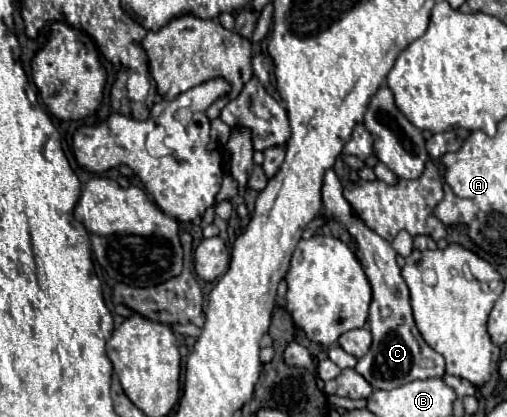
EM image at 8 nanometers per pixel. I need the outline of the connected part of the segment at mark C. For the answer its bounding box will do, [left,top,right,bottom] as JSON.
[321,169,445,389]

